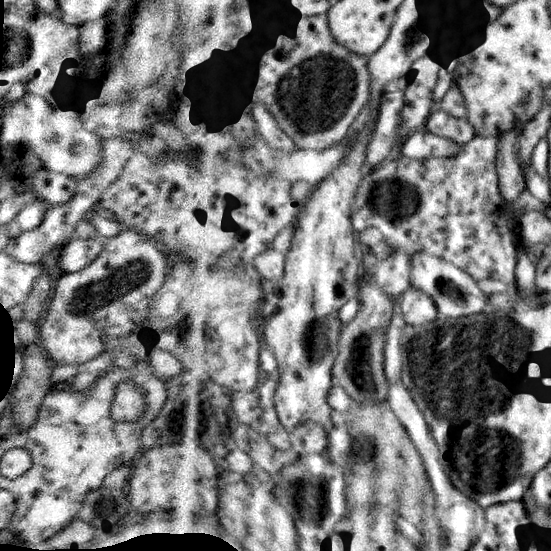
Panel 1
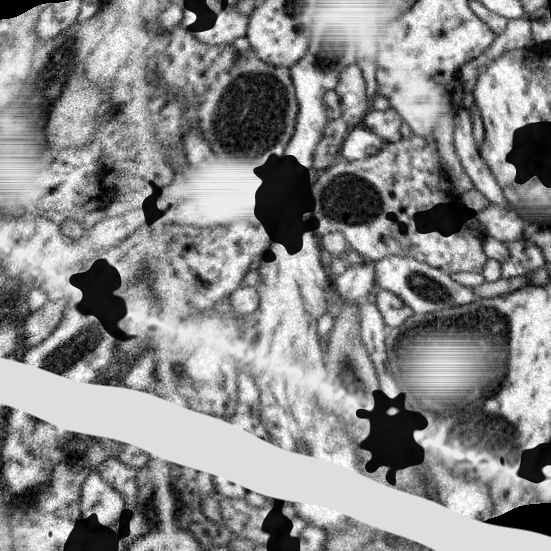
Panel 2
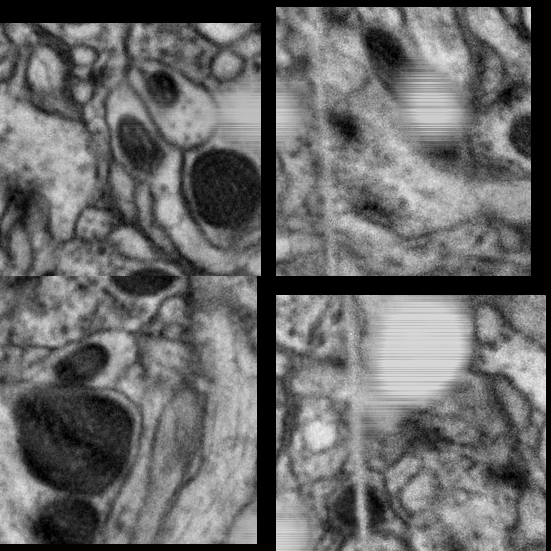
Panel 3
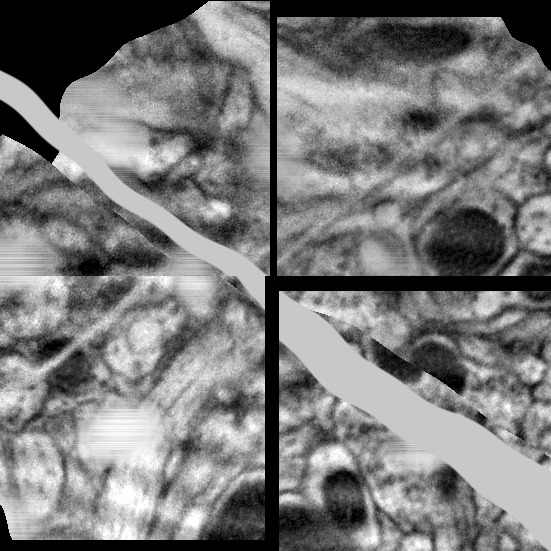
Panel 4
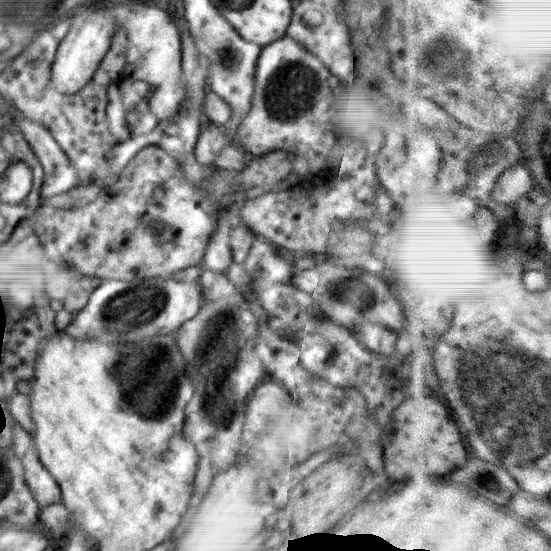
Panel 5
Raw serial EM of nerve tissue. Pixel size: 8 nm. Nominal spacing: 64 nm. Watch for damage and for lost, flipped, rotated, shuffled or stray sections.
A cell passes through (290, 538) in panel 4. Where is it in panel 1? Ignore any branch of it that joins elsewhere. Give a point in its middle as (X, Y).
(502, 392)

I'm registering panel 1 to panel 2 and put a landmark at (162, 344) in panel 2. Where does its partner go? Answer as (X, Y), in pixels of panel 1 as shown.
(198, 306)

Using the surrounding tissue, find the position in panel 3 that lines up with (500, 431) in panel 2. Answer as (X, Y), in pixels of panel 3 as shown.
(42, 515)

